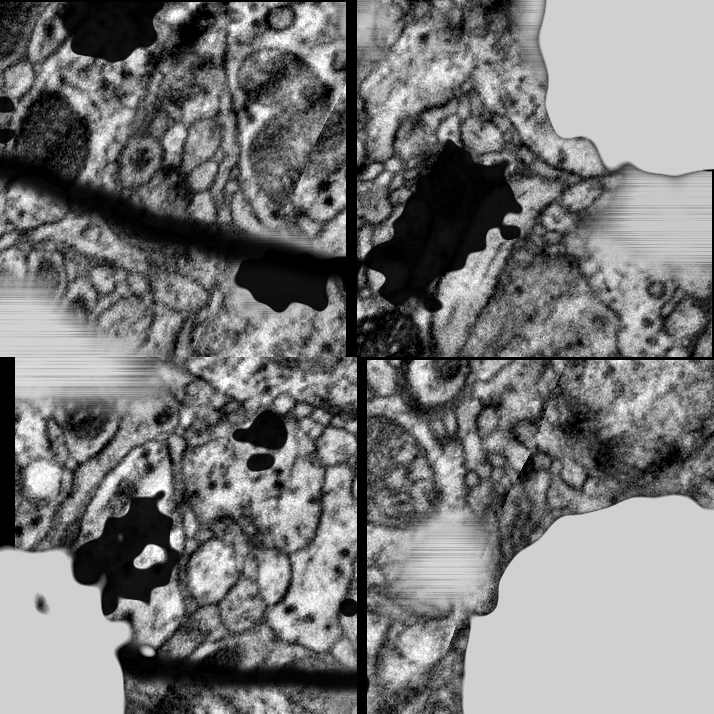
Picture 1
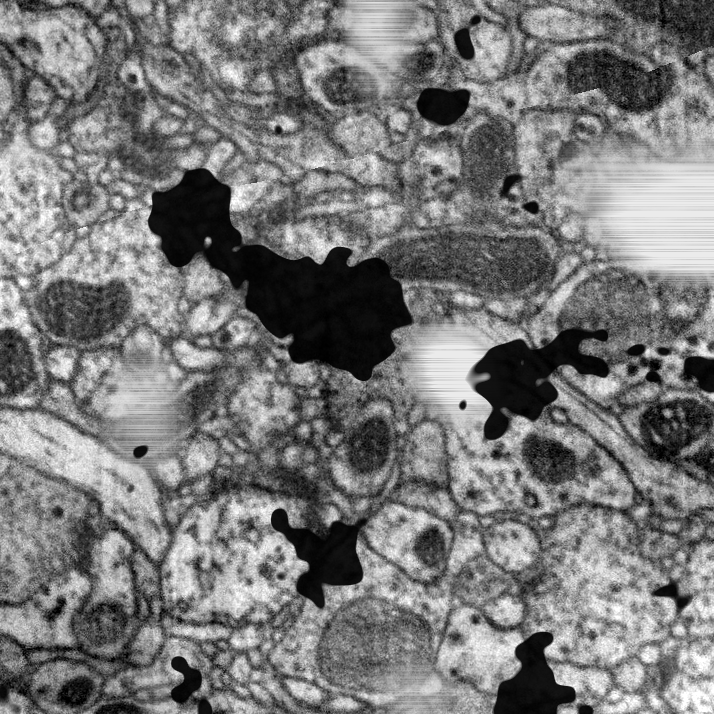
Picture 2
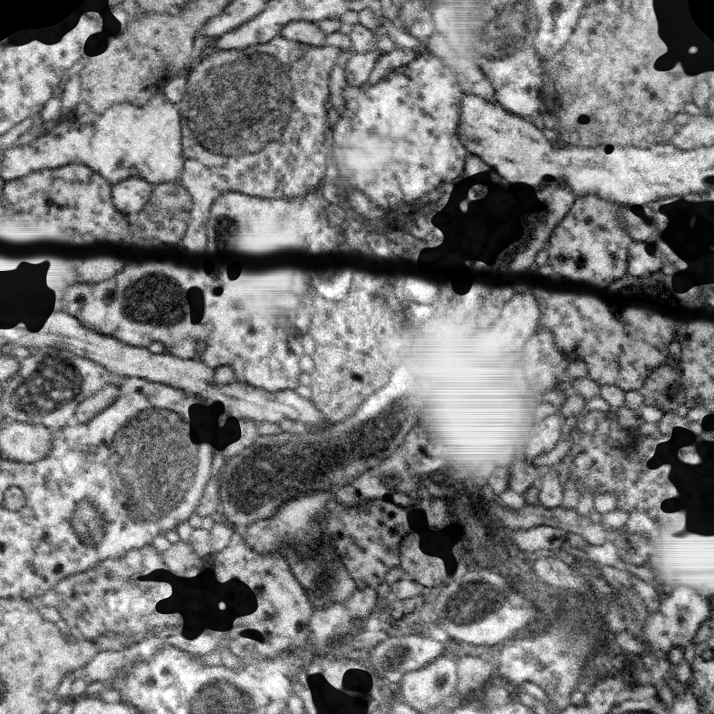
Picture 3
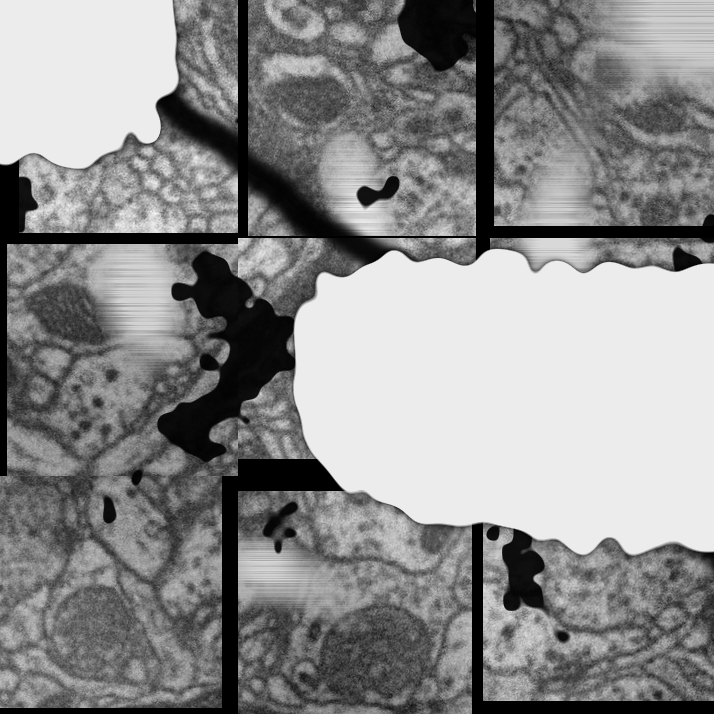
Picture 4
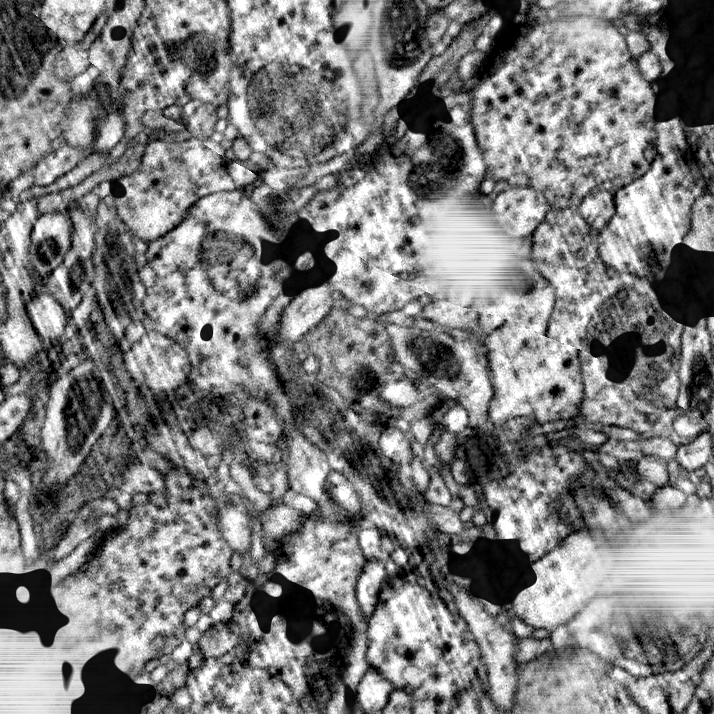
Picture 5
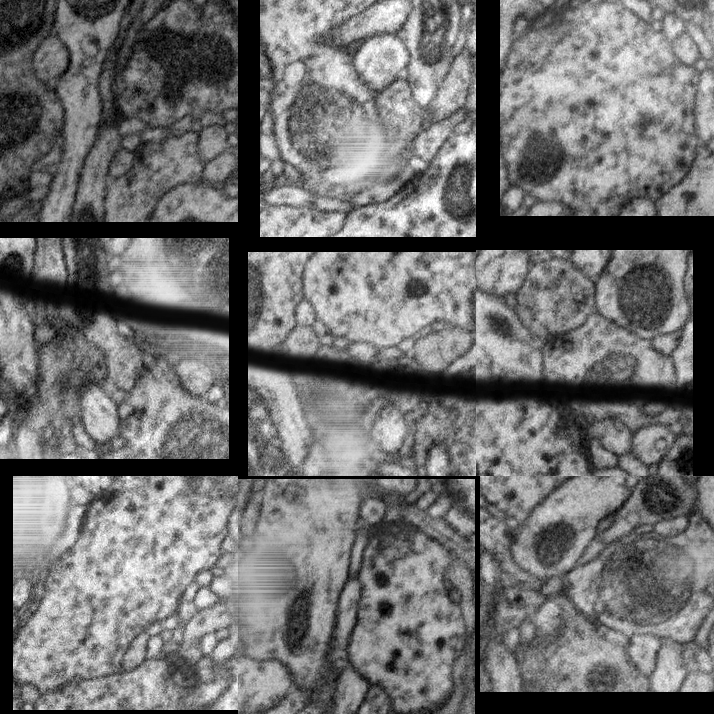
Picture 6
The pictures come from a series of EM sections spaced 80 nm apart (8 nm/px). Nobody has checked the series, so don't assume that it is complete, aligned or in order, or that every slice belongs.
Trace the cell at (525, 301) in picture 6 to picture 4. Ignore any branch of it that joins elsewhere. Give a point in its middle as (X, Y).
(495, 547)

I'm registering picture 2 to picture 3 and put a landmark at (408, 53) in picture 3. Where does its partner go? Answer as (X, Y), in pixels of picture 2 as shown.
(198, 631)

